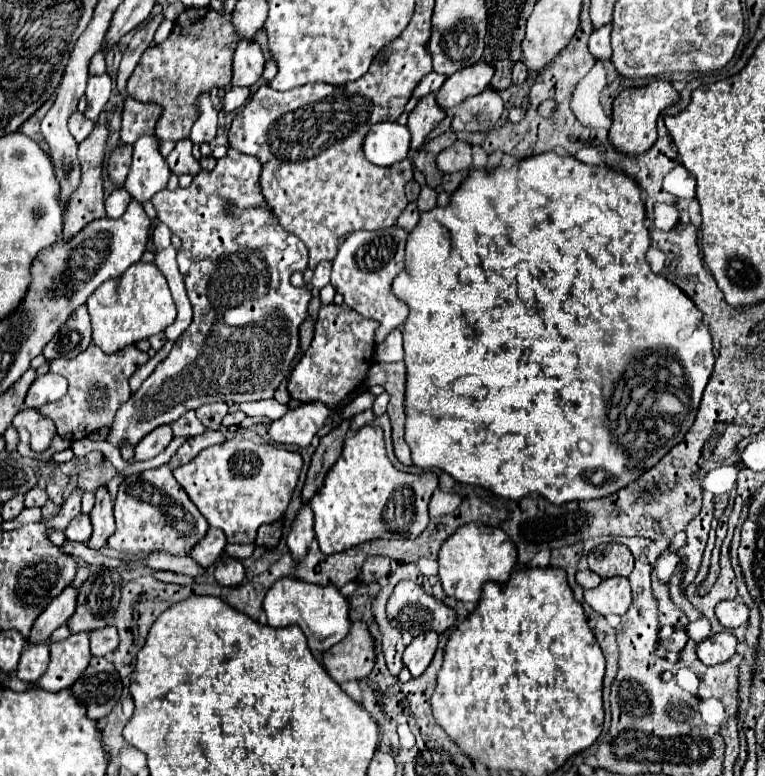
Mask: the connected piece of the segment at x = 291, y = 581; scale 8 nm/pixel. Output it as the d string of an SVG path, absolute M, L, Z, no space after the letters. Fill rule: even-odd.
M284 576L274 582L264 598L264 610L268 614L268 624L272 628L284 628L290 624L298 624L308 638L308 646L314 652L324 652L338 640L342 640L350 630L348 616L348 600L340 594L336 586L320 586L310 584L292 576Z

